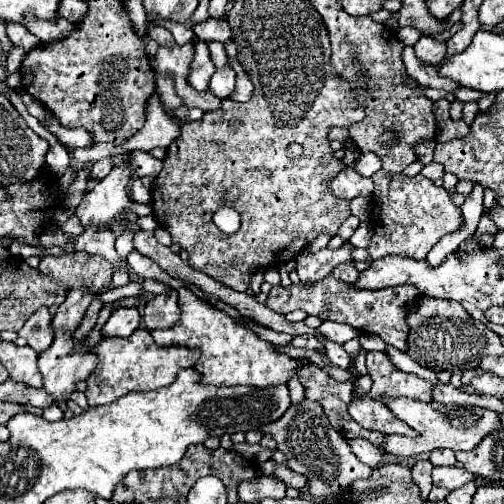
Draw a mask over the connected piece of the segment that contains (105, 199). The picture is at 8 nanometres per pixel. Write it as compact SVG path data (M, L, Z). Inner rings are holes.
M127 162L113 168L107 178L103 178L97 186L93 186L81 204L75 210L75 216L81 224L105 224L109 226L111 220L121 214L125 208L130 208L138 216L148 216L153 213L149 204L129 202L129 182L133 178L133 168Z

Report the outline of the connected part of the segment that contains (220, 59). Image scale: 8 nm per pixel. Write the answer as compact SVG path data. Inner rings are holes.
M207 42L209 46L209 54L211 54L211 60L217 68L223 68L227 64L227 54L225 54L225 48L221 42Z

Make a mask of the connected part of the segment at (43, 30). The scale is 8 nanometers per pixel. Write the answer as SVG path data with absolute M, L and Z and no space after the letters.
M29 18L25 28L37 36L41 42L53 42L53 40L63 40L71 34L73 24L67 20L59 20L59 22L43 22L39 18Z

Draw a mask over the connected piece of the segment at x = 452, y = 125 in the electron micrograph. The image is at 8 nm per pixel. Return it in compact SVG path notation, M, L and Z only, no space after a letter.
M445 120L439 124L439 132L435 136L437 142L449 142L453 138L463 138L469 134L469 126L463 120Z

